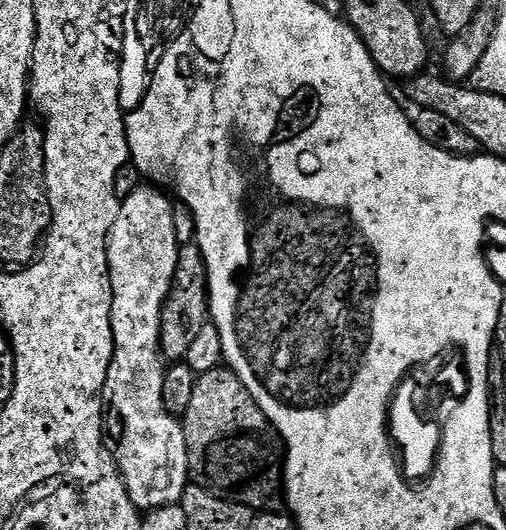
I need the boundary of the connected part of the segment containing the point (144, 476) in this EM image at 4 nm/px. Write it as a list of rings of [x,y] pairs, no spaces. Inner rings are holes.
[[[140,184],[128,198],[122,199],[119,203],[117,220],[113,224],[113,228],[107,237],[107,263],[111,269],[111,291],[115,297],[113,300],[113,308],[111,309],[111,327],[115,329],[115,358],[111,361],[111,367],[107,373],[107,390],[109,391],[110,417],[112,414],[112,416],[119,421],[119,439],[116,440],[115,446],[113,442],[113,453],[115,455],[115,463],[119,465],[119,475],[123,478],[125,488],[131,497],[131,503],[141,512],[150,512],[152,510],[161,509],[162,506],[174,506],[182,503],[183,491],[186,490],[189,485],[187,445],[185,444],[183,423],[176,415],[168,412],[165,408],[165,400],[163,399],[163,385],[165,384],[165,376],[167,375],[167,366],[165,365],[163,352],[159,349],[159,345],[161,344],[161,314],[165,300],[171,291],[173,276],[177,272],[177,256],[179,255],[181,239],[179,239],[179,230],[175,227],[175,210],[171,207],[170,200],[159,190],[162,189],[156,188],[151,184]]]

